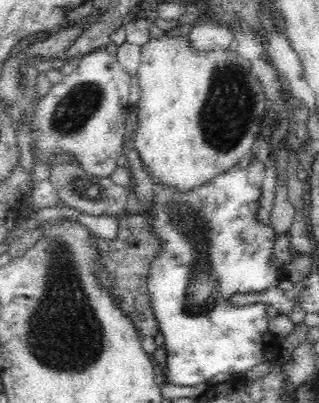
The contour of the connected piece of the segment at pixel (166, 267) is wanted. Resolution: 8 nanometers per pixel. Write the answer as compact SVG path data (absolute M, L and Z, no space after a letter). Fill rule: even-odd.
M239 167L230 168L230 171L224 172L222 175L215 176L209 182L194 188L193 191L186 193L179 193L173 191L171 187L161 186L155 193L154 204L151 208L152 224L154 224L154 231L161 241L158 255L151 263L150 271L148 272L147 286L152 302L153 314L157 319L159 325L159 332L164 338L164 349L166 353L166 368L167 382L177 384L177 386L195 386L196 384L207 383L211 378L217 374L228 372L233 377L244 376L247 371L258 364L264 362L271 362L277 356L277 346L279 341L273 340L268 334L267 326L269 324L269 314L265 311L265 303L245 304L245 306L235 307L229 303L231 294L235 292L257 292L261 293L268 288L276 287L279 284L277 278L281 269L274 263L273 243L275 242L274 233L271 230L271 225L261 225L257 223L255 214L257 214L257 200L261 189L259 186L253 187L247 183L247 169L239 169Z

